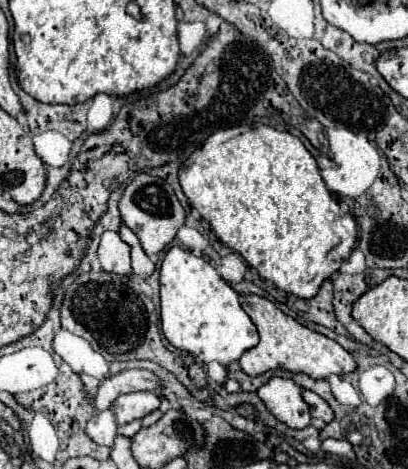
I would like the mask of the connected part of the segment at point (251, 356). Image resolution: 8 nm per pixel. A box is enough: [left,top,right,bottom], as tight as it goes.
[239,294,357,380]

